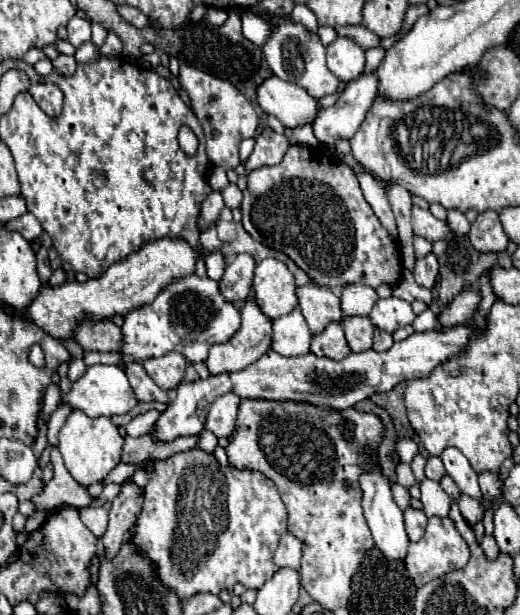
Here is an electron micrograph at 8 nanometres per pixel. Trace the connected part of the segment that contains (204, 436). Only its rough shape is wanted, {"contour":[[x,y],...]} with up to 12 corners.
{"contour":[[203,430],[199,434],[197,448],[211,452],[217,448],[213,432]]}

